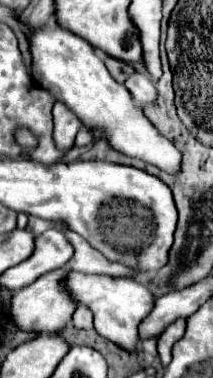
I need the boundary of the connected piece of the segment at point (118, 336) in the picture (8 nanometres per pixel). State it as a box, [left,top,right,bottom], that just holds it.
[65,271,153,349]

